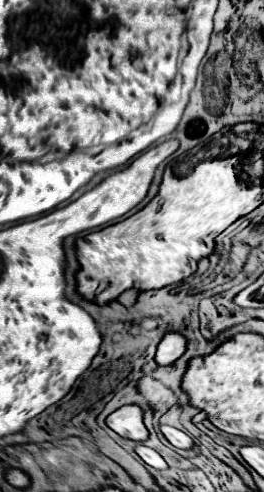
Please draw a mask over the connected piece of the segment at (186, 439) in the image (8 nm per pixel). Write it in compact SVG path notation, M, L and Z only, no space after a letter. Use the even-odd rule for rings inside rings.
M161 425L161 433L177 449L189 449L193 445L193 439L185 431L181 431L181 429L175 429L175 427L169 427L169 425Z

